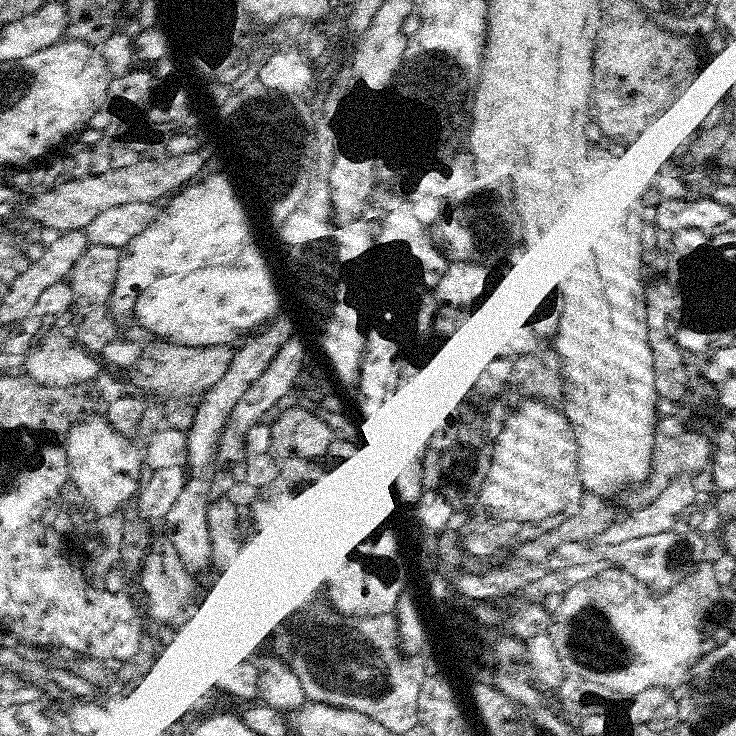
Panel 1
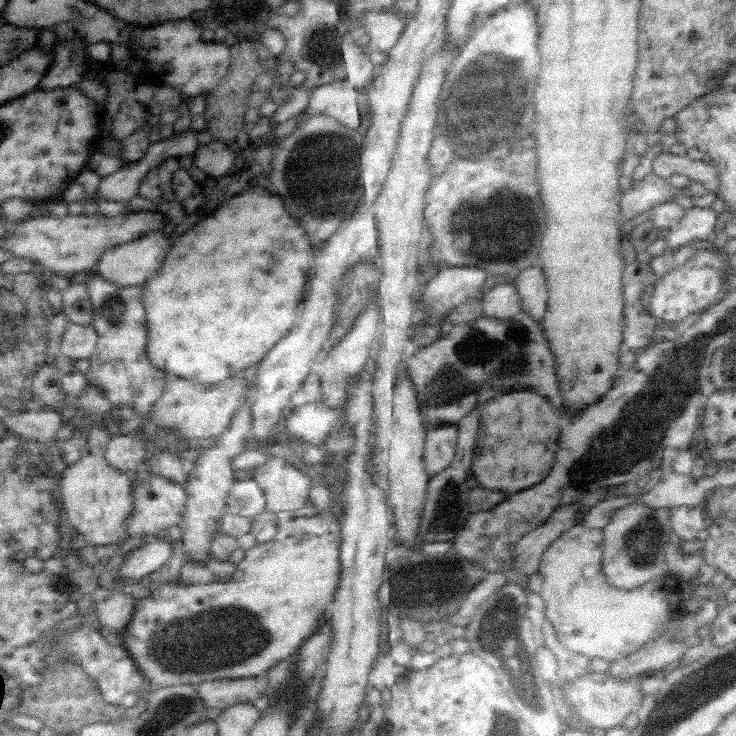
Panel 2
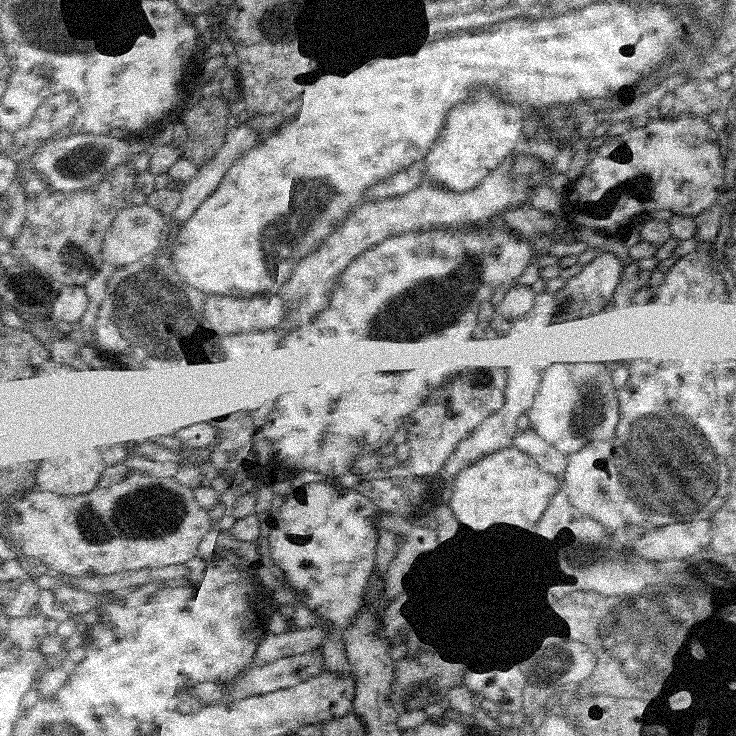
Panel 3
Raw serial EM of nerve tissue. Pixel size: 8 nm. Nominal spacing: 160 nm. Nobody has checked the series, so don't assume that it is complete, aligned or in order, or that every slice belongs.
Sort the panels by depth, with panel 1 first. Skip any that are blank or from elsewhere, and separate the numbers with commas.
1, 2, 3

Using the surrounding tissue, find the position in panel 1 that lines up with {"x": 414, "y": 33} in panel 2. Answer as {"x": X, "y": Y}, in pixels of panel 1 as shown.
{"x": 347, "y": 43}

